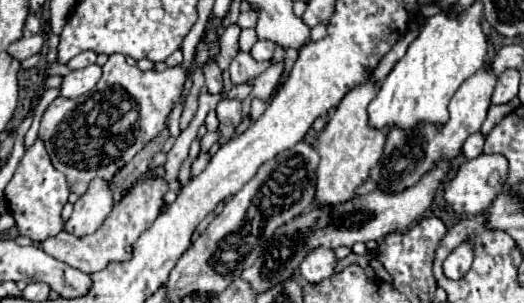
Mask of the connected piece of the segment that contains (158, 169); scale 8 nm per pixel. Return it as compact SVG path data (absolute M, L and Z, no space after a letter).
M156 165L150 171L152 171L152 177L134 185L132 191L118 205L112 207L110 215L106 217L102 227L94 235L88 235L86 239L74 239L74 235L66 235L66 231L62 231L54 239L42 241L42 249L50 257L54 257L62 263L68 263L70 267L80 269L88 275L92 275L96 271L102 271L108 263L130 261L134 243L154 223L154 219L160 215L160 205L162 205L162 199L164 199L166 191L168 191L168 183L164 179L164 167Z

